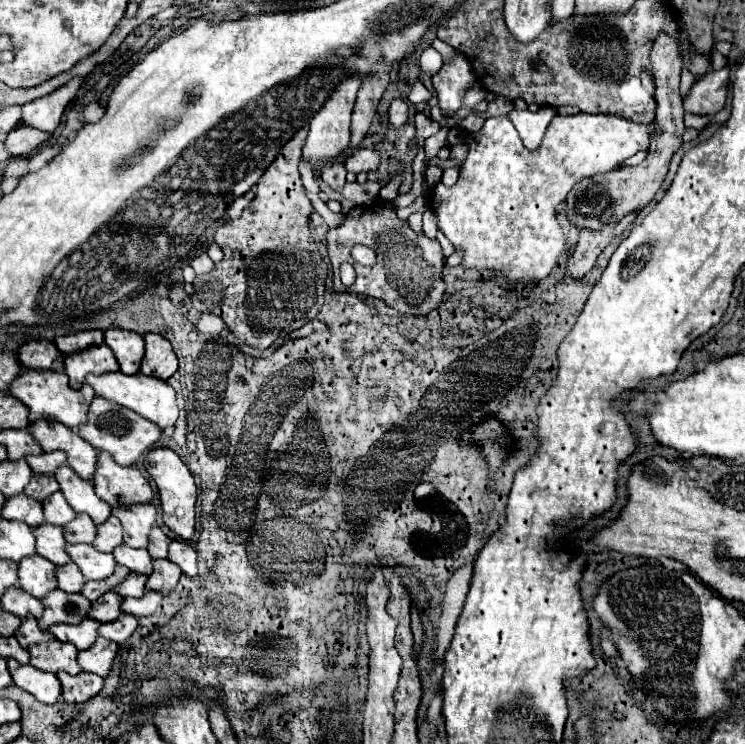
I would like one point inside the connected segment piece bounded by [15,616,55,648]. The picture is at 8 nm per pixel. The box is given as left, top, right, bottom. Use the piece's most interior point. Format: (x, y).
(29, 633)

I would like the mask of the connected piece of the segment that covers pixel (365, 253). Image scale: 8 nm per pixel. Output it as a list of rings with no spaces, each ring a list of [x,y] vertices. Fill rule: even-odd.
[[[355,245],[351,250],[352,258],[363,265],[372,266],[377,261],[376,251],[364,245]]]

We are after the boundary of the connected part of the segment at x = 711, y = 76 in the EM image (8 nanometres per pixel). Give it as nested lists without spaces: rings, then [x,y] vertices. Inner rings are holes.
[[[729,68],[707,72],[705,76],[697,78],[697,82],[683,98],[683,110],[687,114],[715,116],[725,106],[727,82],[729,82]]]

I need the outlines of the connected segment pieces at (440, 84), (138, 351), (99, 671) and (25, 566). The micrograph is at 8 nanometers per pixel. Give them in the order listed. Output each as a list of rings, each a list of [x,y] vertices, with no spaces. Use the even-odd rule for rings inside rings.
[[[455,56],[449,64],[443,64],[443,68],[433,76],[433,86],[439,98],[441,112],[455,112],[461,108],[465,92],[475,82],[473,70],[469,60],[463,56]]]
[[[105,330],[105,344],[113,350],[123,374],[137,374],[143,360],[143,336],[129,330]]]
[[[97,638],[97,642],[89,650],[79,652],[79,656],[77,656],[79,666],[89,674],[107,678],[111,674],[113,660],[117,656],[117,648],[119,648],[117,644],[111,644],[105,638]]]
[[[33,554],[19,562],[19,586],[37,600],[43,600],[57,588],[57,568],[47,558]]]

